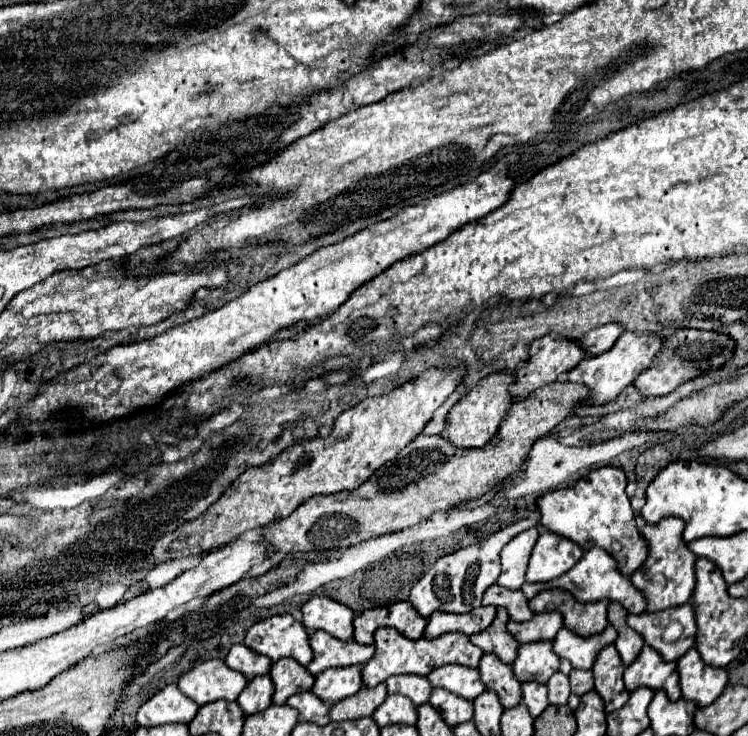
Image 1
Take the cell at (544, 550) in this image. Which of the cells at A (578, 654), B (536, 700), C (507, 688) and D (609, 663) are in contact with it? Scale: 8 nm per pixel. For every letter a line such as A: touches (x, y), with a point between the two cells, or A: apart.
A: apart
B: apart
C: apart
D: apart

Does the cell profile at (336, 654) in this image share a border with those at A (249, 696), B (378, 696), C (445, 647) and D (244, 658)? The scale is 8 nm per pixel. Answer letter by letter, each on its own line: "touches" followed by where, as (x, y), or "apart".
A: apart
B: apart
C: touches (372, 656)
D: apart

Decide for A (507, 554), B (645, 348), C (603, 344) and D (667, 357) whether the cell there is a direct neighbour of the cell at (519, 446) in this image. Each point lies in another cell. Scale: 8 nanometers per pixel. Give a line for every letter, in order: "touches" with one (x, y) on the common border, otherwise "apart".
A: apart
B: touches (583, 386)
C: apart
D: apart

